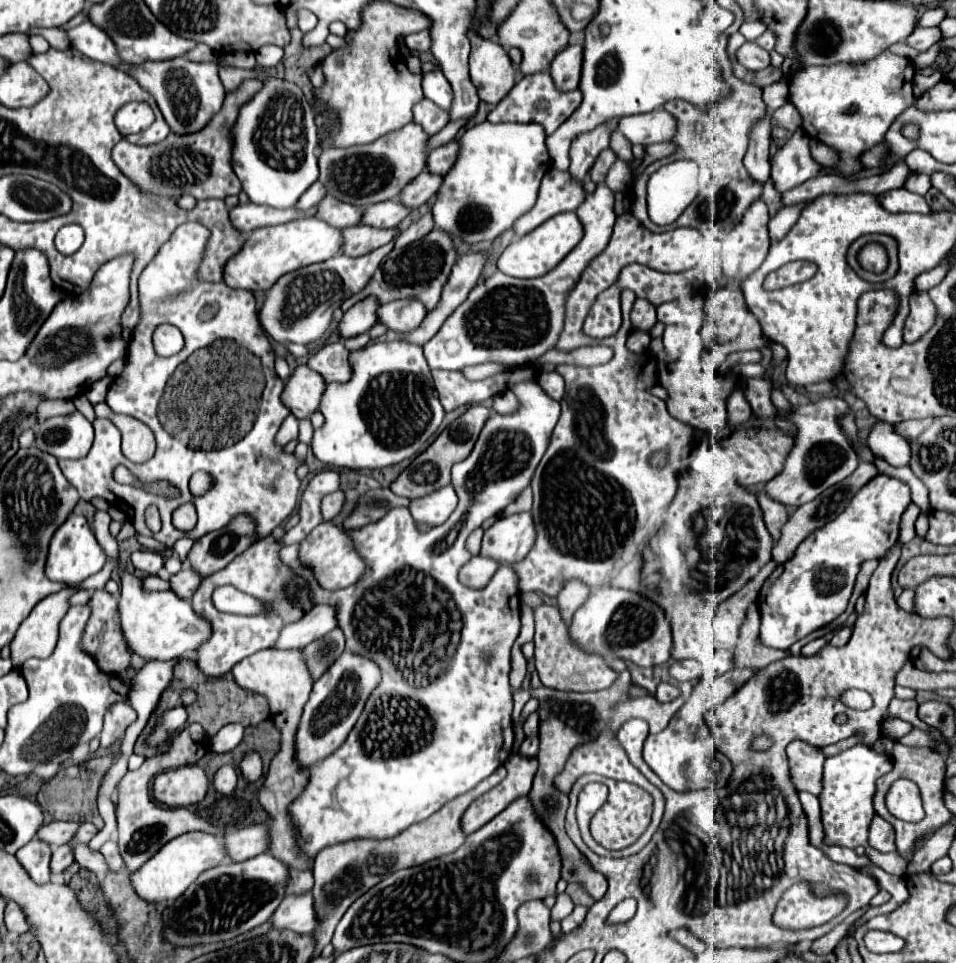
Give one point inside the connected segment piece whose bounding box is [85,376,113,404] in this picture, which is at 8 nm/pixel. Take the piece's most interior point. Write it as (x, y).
(97, 392)

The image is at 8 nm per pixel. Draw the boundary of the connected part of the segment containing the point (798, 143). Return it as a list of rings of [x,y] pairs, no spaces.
[[[803,129],[795,131],[791,139],[775,151],[769,163],[771,163],[771,179],[779,193],[805,183],[805,179],[837,174],[832,168],[817,165],[817,161],[811,157],[809,151],[809,137],[805,135]]]

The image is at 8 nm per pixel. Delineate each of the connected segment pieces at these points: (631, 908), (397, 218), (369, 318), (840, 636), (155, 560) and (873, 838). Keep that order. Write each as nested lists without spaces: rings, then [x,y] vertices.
[[[625,899],[625,901],[621,901],[621,903],[613,909],[613,913],[609,915],[609,921],[611,921],[611,923],[629,921],[629,919],[635,915],[635,907],[637,907],[635,899]]]
[[[395,201],[375,203],[373,207],[365,209],[365,225],[373,227],[397,227],[407,215],[411,213],[411,207]]]
[[[367,297],[359,303],[355,303],[341,319],[339,331],[343,337],[355,337],[361,333],[367,333],[375,323],[379,323],[379,311],[381,303],[377,297]]]
[[[841,627],[841,629],[837,629],[835,635],[833,635],[833,639],[831,639],[831,645],[835,645],[835,647],[839,647],[839,645],[847,645],[851,633],[853,633],[851,627]]]
[[[135,551],[131,555],[131,561],[133,561],[135,569],[145,571],[149,575],[157,575],[159,569],[163,567],[163,557],[155,551]]]
[[[879,815],[873,817],[871,827],[869,827],[869,847],[879,851],[879,853],[891,853],[895,851],[895,831],[893,827]]]

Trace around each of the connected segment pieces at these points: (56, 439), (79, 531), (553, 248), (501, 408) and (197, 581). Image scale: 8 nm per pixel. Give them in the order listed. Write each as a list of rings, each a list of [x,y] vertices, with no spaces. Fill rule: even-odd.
[[[79,411],[37,425],[35,447],[57,459],[85,457],[93,443],[93,425]]]
[[[75,513],[69,515],[67,523],[63,527],[59,527],[53,537],[55,539],[49,545],[49,557],[47,557],[47,567],[45,567],[45,573],[51,581],[59,581],[65,585],[79,585],[87,577],[91,577],[93,573],[103,569],[107,555],[101,549],[101,545],[97,543],[97,539],[83,515],[75,515]]]
[[[559,213],[553,219],[547,219],[537,231],[531,231],[529,235],[515,239],[499,257],[497,267],[501,273],[509,277],[541,277],[549,273],[583,237],[581,221],[575,213]]]
[[[505,391],[493,399],[493,409],[497,413],[513,413],[517,409],[517,399],[511,391]]]
[[[185,567],[177,575],[173,575],[169,581],[171,581],[171,591],[181,595],[183,599],[191,599],[193,593],[199,589],[203,577],[197,571],[193,571],[191,567]]]

